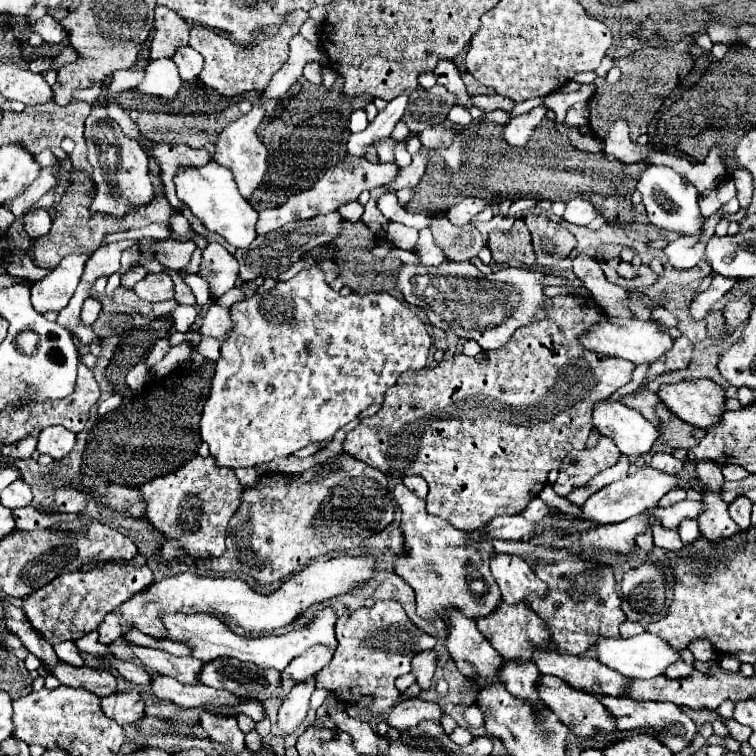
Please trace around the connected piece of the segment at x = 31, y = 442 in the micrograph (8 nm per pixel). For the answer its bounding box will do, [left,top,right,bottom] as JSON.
[1,432,39,458]

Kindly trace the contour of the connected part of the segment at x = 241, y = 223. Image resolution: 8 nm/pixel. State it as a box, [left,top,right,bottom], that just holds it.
[175,160,259,248]

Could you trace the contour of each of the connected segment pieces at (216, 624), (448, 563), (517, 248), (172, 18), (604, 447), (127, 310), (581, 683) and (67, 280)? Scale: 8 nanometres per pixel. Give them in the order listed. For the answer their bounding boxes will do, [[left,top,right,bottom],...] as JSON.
[[159,606,337,670],[393,484,541,620],[487,220,535,266],[151,6,189,58],[553,436,621,496],[99,288,177,330],[533,648,627,696],[31,256,87,312]]

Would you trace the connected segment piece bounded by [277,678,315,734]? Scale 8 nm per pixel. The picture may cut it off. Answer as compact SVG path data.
M315 678L307 680L307 684L297 684L291 690L291 696L287 696L283 706L279 708L277 726L283 732L293 734L303 724L303 720L307 716L307 710L309 710L309 698L311 698L313 690L315 690Z

